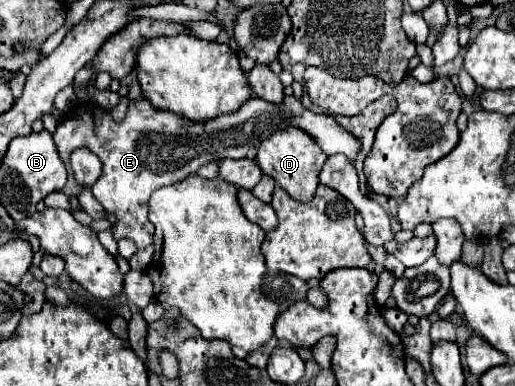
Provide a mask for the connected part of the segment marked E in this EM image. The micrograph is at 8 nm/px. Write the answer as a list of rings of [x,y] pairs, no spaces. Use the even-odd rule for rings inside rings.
[[[251,96],[237,112],[221,114],[205,122],[191,122],[189,118],[173,112],[155,110],[145,98],[131,100],[127,118],[119,124],[107,118],[105,110],[95,110],[91,104],[81,104],[69,118],[57,124],[53,140],[63,162],[69,162],[69,154],[83,146],[99,156],[103,172],[93,186],[93,194],[99,204],[119,220],[113,232],[115,240],[131,238],[141,250],[153,244],[155,228],[147,218],[147,206],[149,196],[157,188],[183,180],[199,166],[217,162],[219,158],[245,158],[247,152],[257,146],[257,142],[265,140],[269,132],[273,132],[273,128],[283,130],[289,126],[305,130],[327,156],[341,152],[353,160],[353,154],[357,154],[357,142],[353,142],[353,136],[341,128],[333,116],[313,114],[311,110],[303,108],[301,100],[295,96],[285,96],[281,106],[259,96]],[[267,114],[269,118],[275,116],[275,126],[267,124]]]

